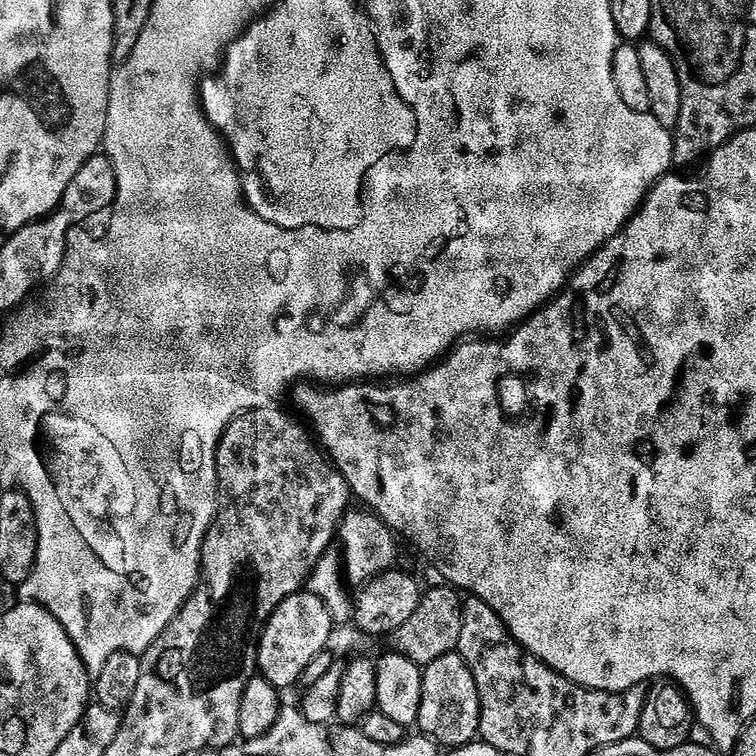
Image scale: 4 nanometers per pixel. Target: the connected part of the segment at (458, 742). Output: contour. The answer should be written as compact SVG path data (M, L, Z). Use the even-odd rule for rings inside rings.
M455 651L427 664L423 673L418 728L445 750L473 743L480 734L480 695L468 663Z

